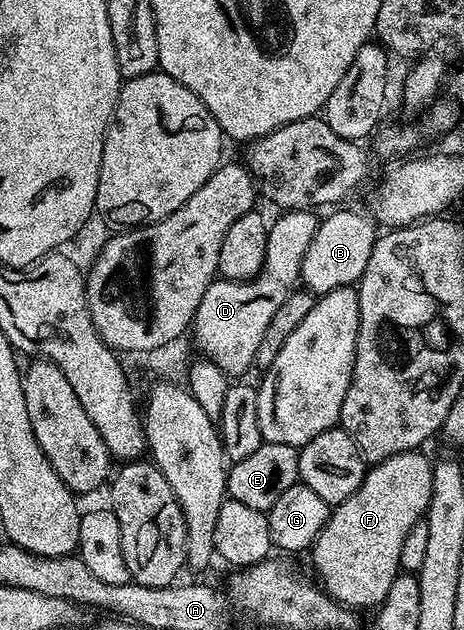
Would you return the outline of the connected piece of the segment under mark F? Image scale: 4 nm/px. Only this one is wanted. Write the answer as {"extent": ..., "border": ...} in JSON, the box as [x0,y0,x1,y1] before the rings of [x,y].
{"extent":[309,451,433,610],"border":[[[422,451],[398,452],[385,458],[380,464],[372,464],[366,469],[363,485],[345,502],[334,505],[328,515],[321,534],[309,549],[314,575],[324,592],[344,608],[360,610],[382,605],[387,599],[393,582],[401,574],[399,559],[401,546],[405,546],[405,534],[414,524],[420,523],[427,515],[429,498],[433,494],[433,464],[423,457]]]}

